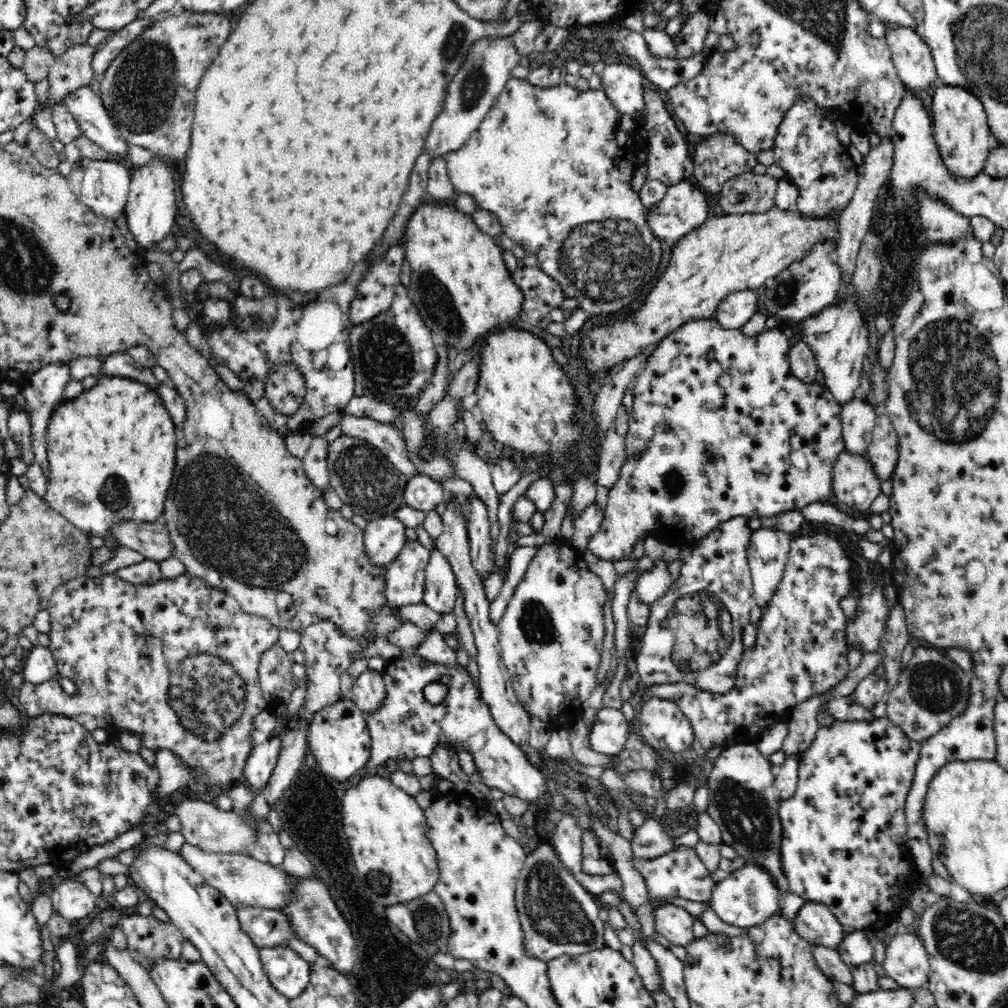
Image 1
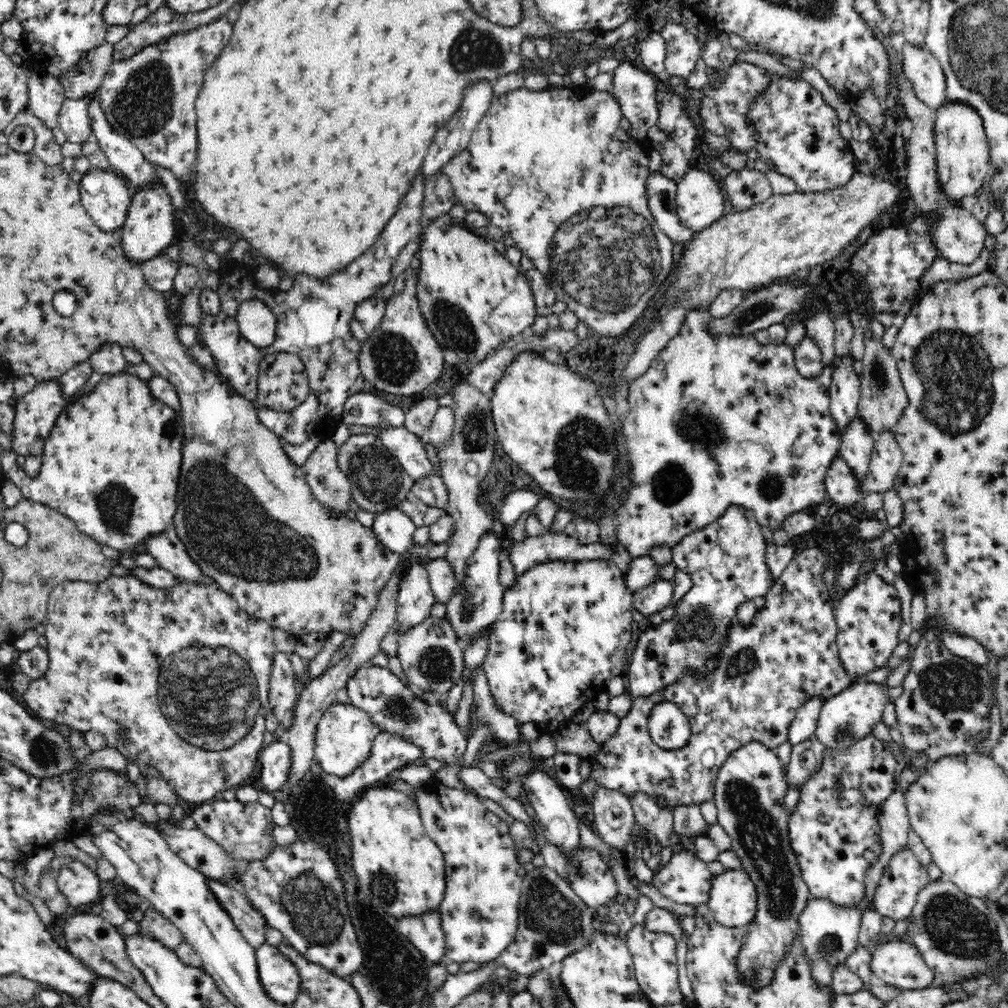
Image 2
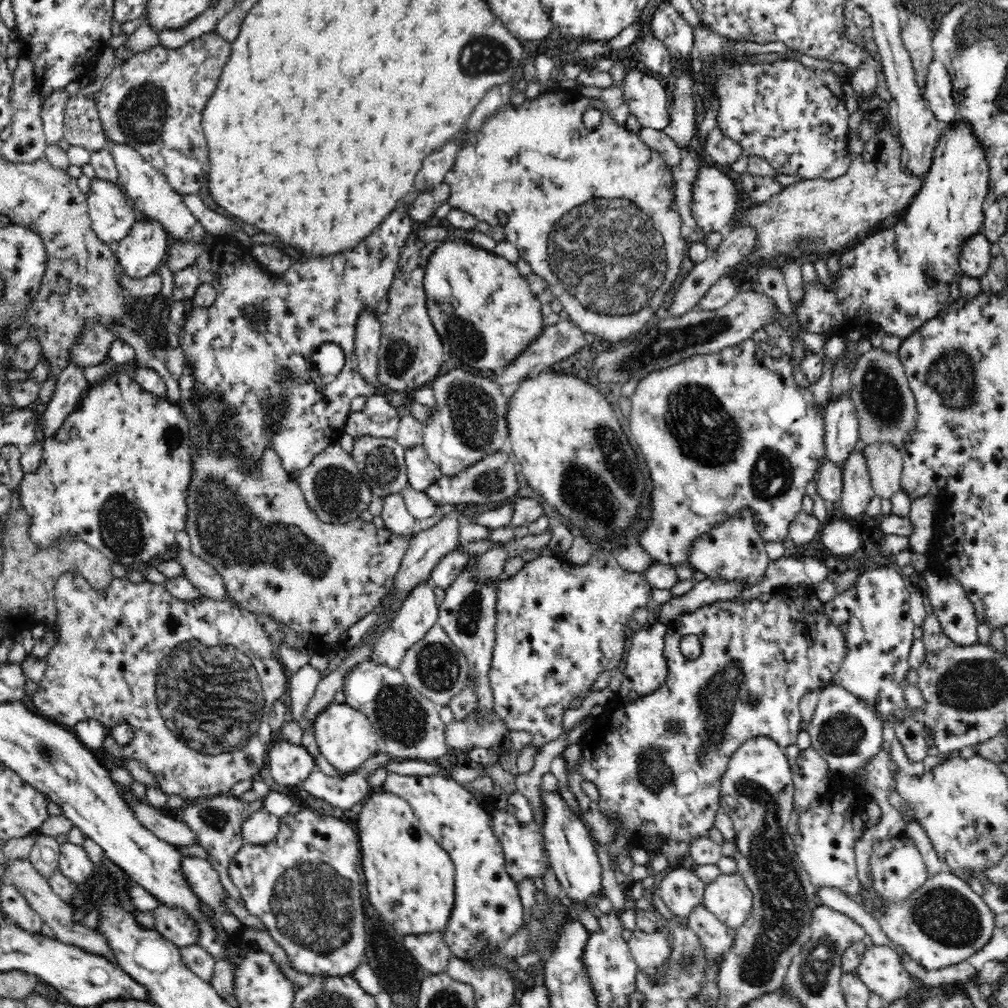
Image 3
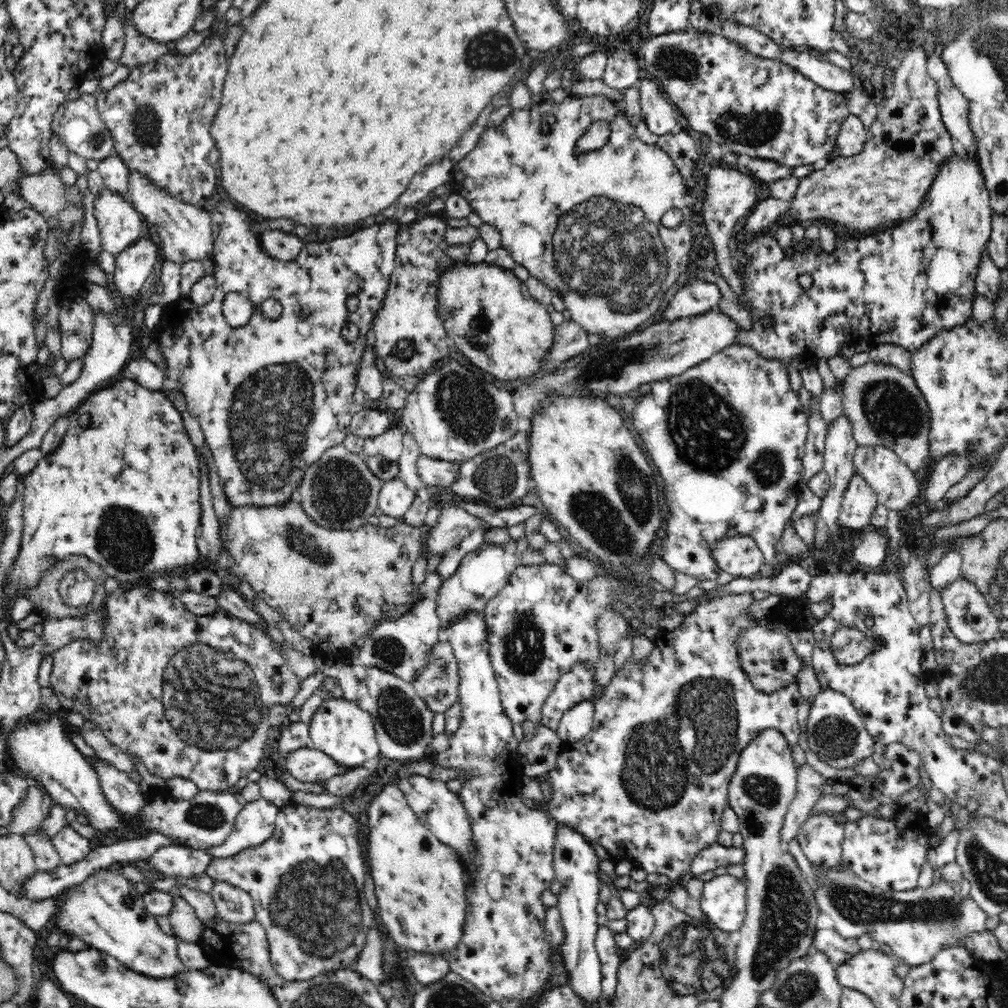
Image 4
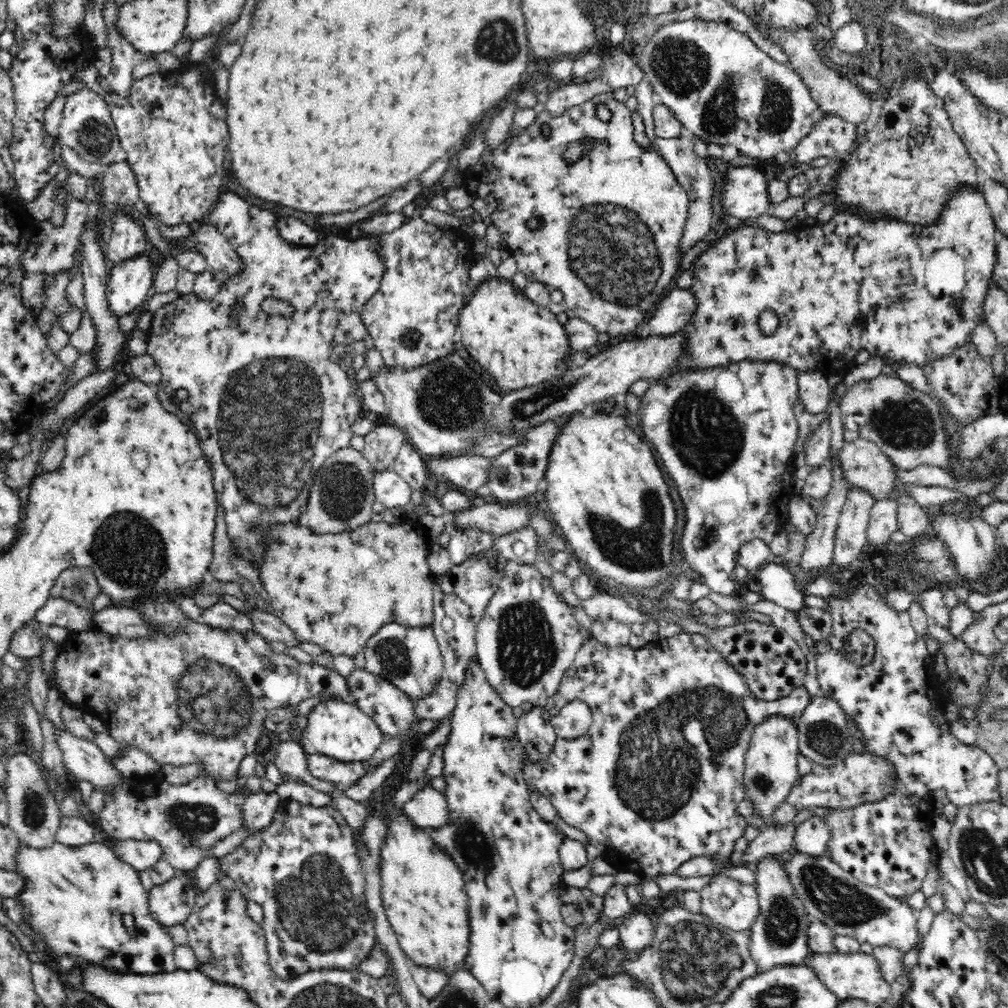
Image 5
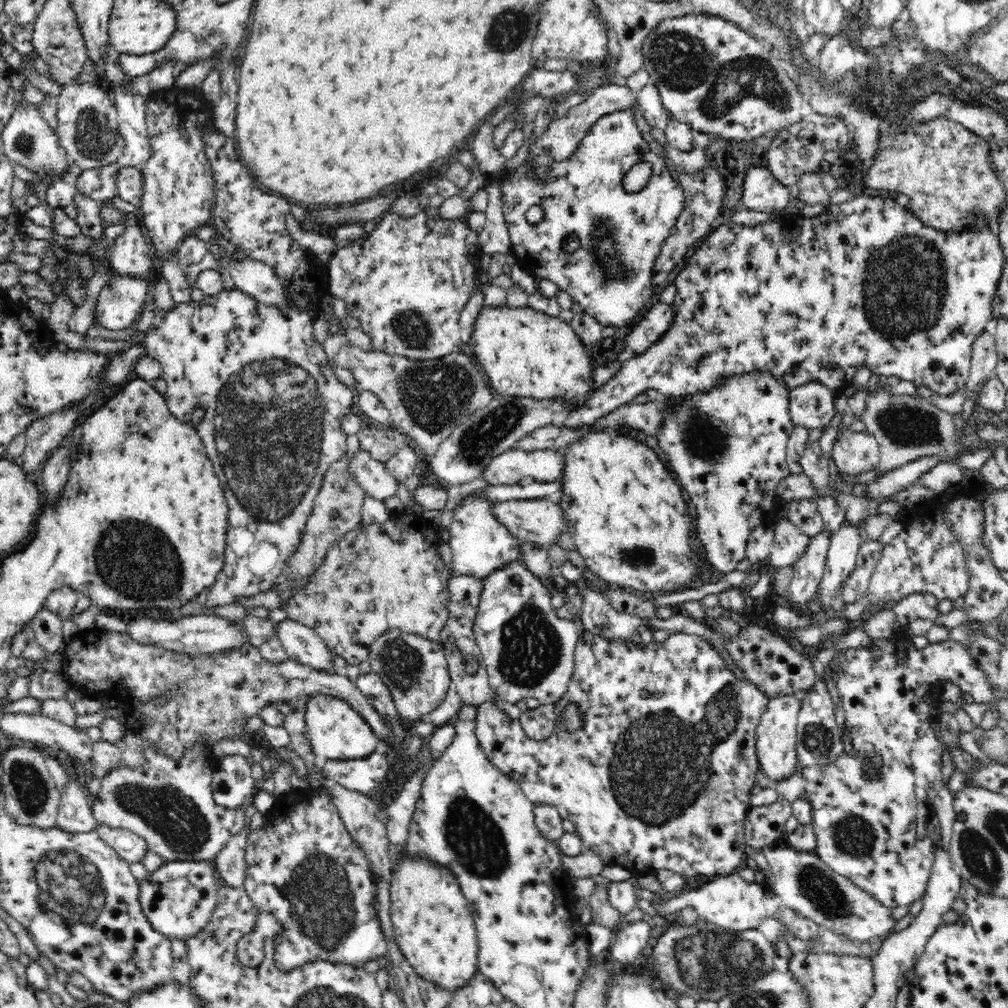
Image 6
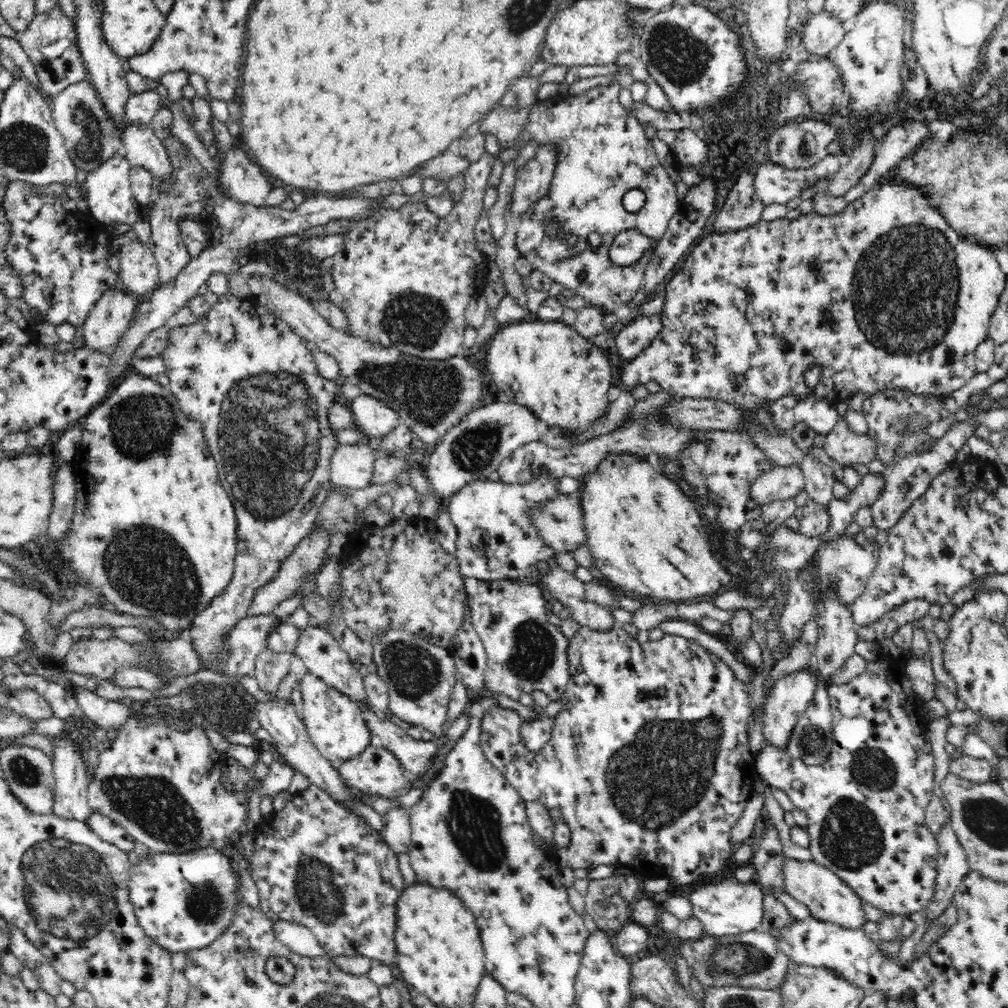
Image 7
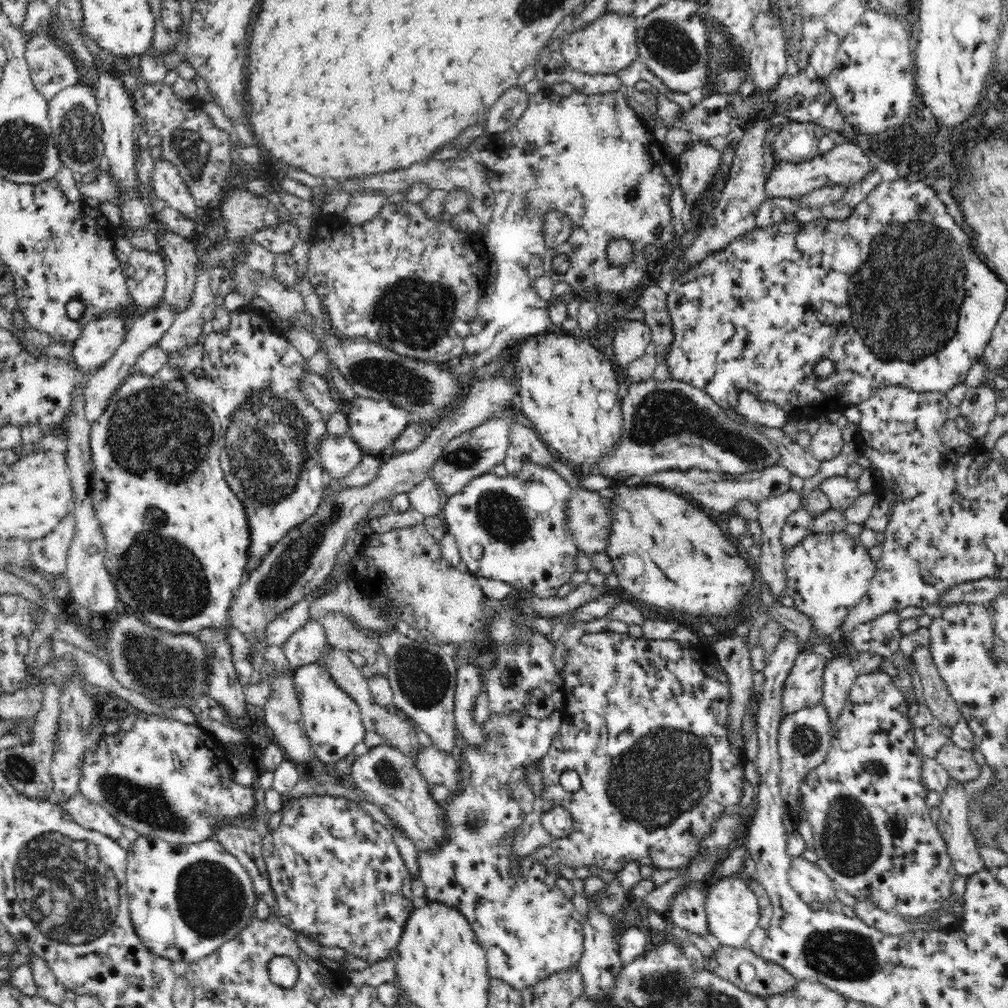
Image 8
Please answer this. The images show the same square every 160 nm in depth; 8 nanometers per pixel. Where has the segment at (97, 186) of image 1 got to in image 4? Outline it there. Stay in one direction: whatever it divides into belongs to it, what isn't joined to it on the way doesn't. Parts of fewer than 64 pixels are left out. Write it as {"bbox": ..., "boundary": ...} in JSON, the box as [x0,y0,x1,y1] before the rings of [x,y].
{"bbox":[94,188,142,258],"boundary":[[[107,188],[94,200],[103,250],[115,258],[142,239],[142,218],[132,202]]]}

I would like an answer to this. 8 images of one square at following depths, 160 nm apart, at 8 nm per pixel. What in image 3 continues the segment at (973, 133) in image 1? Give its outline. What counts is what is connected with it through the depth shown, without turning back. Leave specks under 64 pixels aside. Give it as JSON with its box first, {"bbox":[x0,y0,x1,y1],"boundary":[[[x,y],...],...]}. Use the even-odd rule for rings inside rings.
{"bbox":[791,122,990,341],"boundary":[[[956,122],[942,127],[939,140],[924,184],[906,209],[905,217],[893,227],[881,229],[876,236],[866,237],[851,250],[841,251],[840,270],[836,274],[832,272],[830,284],[824,284],[820,278],[804,282],[801,297],[791,302],[791,307],[795,320],[806,332],[823,334],[830,339],[848,336],[852,330],[862,332],[864,337],[872,336],[874,330],[882,330],[884,334],[900,337],[904,341],[926,323],[940,317],[950,306],[960,304],[964,294],[960,289],[960,280],[966,275],[961,265],[962,246],[980,234],[984,226],[985,201],[990,191],[989,166],[983,147],[966,123]],[[926,266],[930,268],[930,274],[924,273]]]}

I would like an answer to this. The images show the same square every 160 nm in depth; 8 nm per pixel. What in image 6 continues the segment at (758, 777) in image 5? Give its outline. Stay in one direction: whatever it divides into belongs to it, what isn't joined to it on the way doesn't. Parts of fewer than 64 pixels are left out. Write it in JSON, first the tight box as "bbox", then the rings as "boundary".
{"bbox":[755,693,802,784],"boundary":[[[776,693],[770,695],[764,714],[759,718],[755,746],[759,769],[766,774],[772,784],[778,779],[789,777],[798,765],[795,749],[797,738],[797,720],[801,710],[802,693]]]}

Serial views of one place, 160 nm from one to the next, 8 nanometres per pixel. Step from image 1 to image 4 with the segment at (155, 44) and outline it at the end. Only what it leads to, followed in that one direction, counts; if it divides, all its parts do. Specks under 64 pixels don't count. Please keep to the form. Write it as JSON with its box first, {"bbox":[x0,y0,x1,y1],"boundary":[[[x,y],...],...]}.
{"bbox":[98,35,228,209],"boundary":[[[217,35],[206,36],[202,44],[190,56],[170,52],[166,56],[154,60],[154,62],[132,67],[130,76],[124,82],[120,82],[118,86],[107,90],[106,98],[98,98],[98,108],[102,121],[106,124],[110,135],[113,137],[117,156],[125,162],[128,169],[132,173],[138,174],[140,177],[146,179],[152,187],[161,189],[164,193],[168,193],[171,197],[177,198],[179,201],[185,202],[188,205],[203,209],[208,204],[208,200],[216,194],[216,186],[220,182],[220,174],[218,174],[220,171],[219,168],[216,168],[220,164],[220,150],[218,150],[217,140],[213,136],[213,125],[220,111],[220,107],[222,107],[222,90],[227,73],[227,66],[228,59],[226,58],[226,51],[222,39]]]}

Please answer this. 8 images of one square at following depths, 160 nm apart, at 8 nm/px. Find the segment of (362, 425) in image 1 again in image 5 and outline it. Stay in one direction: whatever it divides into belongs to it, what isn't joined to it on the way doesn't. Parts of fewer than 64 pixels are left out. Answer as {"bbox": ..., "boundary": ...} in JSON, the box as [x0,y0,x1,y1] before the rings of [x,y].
{"bbox":[426,455,492,491],"boundary":[[[482,455],[460,456],[442,460],[426,458],[427,472],[437,480],[448,480],[462,491],[475,491],[488,484],[492,476],[492,457]]]}

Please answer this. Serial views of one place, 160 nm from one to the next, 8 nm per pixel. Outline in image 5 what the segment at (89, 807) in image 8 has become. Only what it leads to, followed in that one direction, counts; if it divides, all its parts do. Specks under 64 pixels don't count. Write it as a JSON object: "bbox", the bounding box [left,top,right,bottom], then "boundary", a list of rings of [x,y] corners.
{"bbox":[105,838,162,872],"boundary":[[[105,838],[105,840],[118,858],[127,862],[139,872],[146,871],[162,858],[160,845],[156,841],[143,841],[134,838],[126,840]]]}

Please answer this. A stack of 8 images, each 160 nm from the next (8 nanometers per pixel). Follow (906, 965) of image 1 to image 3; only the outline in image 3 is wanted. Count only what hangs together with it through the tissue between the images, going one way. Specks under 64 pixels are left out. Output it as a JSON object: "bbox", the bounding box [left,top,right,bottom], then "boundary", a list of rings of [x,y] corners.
{"bbox":[854,945,914,1004],"boundary":[[[886,945],[868,947],[854,973],[884,1004],[905,998],[913,985],[914,976],[902,965],[900,954]]]}

